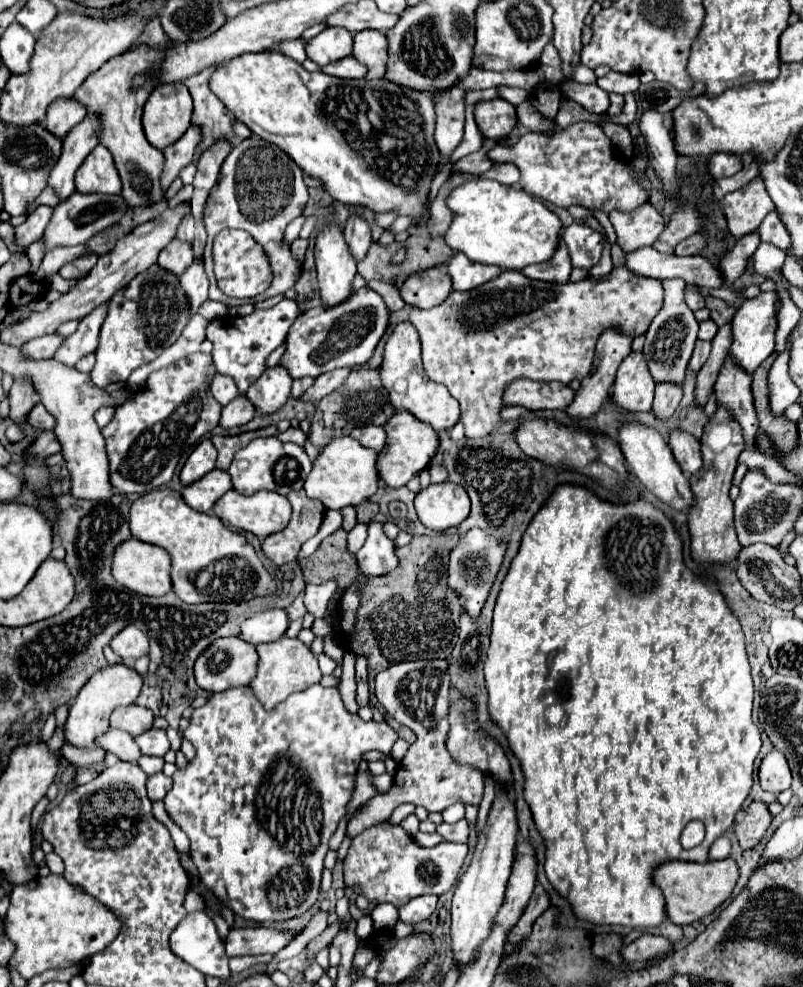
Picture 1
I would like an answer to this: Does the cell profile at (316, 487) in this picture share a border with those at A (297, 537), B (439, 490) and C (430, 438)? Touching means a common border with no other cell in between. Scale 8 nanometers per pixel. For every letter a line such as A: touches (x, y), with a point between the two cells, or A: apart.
A: touches (314, 498)
B: apart
C: touches (375, 466)

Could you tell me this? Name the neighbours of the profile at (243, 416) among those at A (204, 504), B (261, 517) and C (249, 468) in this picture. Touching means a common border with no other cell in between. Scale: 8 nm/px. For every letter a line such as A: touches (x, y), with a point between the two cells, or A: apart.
A: apart
B: apart
C: apart

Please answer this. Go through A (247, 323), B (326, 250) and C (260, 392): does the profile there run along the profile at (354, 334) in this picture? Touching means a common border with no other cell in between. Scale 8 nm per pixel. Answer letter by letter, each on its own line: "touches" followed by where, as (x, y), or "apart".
A: touches (291, 326)
B: touches (339, 304)
C: touches (287, 370)

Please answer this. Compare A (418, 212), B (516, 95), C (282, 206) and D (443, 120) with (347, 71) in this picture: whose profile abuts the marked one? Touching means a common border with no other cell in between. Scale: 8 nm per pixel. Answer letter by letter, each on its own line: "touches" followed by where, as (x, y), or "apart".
A: touches (340, 76)
B: apart
C: apart
D: apart

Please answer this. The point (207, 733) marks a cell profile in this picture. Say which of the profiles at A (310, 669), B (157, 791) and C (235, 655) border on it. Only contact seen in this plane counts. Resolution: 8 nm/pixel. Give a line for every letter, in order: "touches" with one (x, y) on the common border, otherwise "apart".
A: touches (278, 702)
B: touches (169, 789)
C: touches (229, 688)

